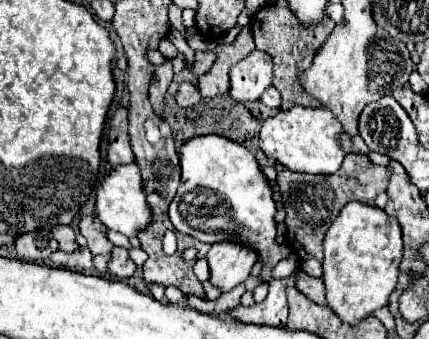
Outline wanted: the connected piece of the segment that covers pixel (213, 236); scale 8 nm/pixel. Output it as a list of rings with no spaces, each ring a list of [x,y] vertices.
[[[220,135],[192,137],[180,147],[178,155],[182,179],[178,193],[170,203],[170,221],[174,229],[204,243],[232,241],[254,247],[264,265],[262,281],[268,283],[272,267],[294,251],[288,245],[276,245],[276,203],[268,179],[260,171],[254,155],[246,151],[246,147]]]

